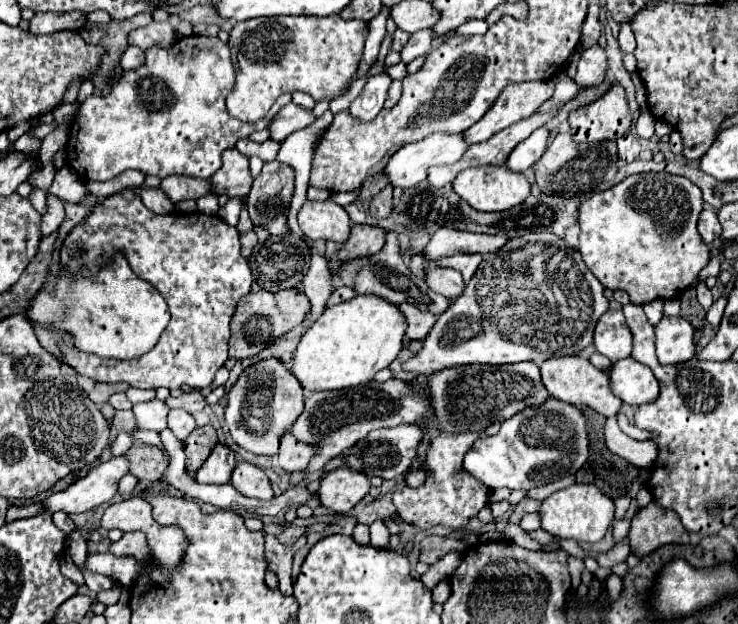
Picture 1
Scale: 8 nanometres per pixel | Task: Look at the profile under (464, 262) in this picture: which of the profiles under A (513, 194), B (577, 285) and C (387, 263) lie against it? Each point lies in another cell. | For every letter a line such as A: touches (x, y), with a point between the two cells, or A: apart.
A: apart
B: touches (476, 270)
C: apart

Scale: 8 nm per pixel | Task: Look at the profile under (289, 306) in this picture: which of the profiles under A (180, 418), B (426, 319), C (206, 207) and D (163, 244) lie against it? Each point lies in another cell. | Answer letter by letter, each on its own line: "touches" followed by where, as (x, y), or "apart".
A: apart
B: apart
C: apart
D: touches (230, 322)

